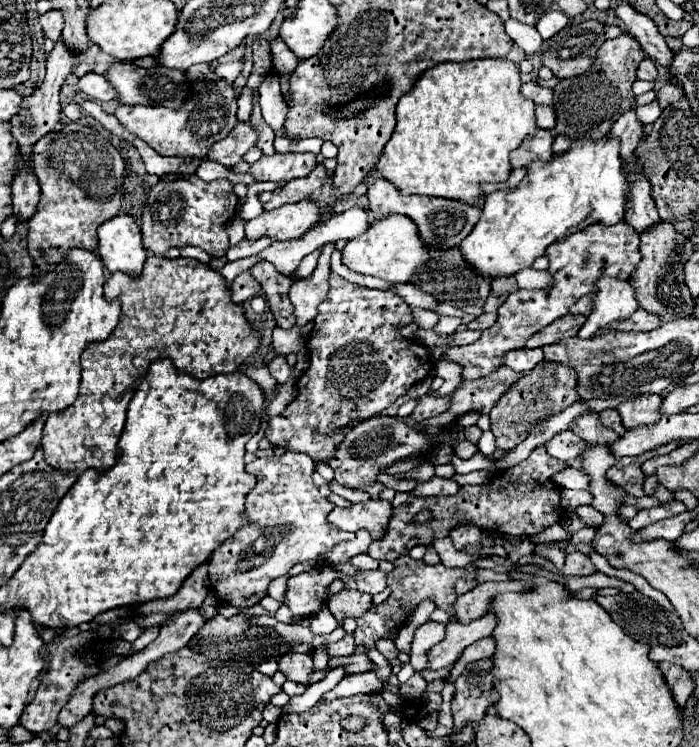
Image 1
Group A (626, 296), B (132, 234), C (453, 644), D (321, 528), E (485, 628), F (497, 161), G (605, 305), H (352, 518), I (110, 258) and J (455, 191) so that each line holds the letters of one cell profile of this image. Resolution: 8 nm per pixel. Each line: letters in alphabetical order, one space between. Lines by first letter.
A G
B I
C E
D
F J
H

